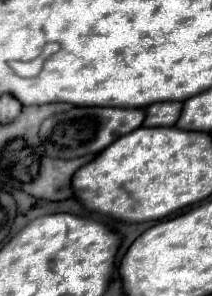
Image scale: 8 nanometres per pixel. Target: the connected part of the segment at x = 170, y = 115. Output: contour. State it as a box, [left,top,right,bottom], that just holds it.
[144,102,182,128]

